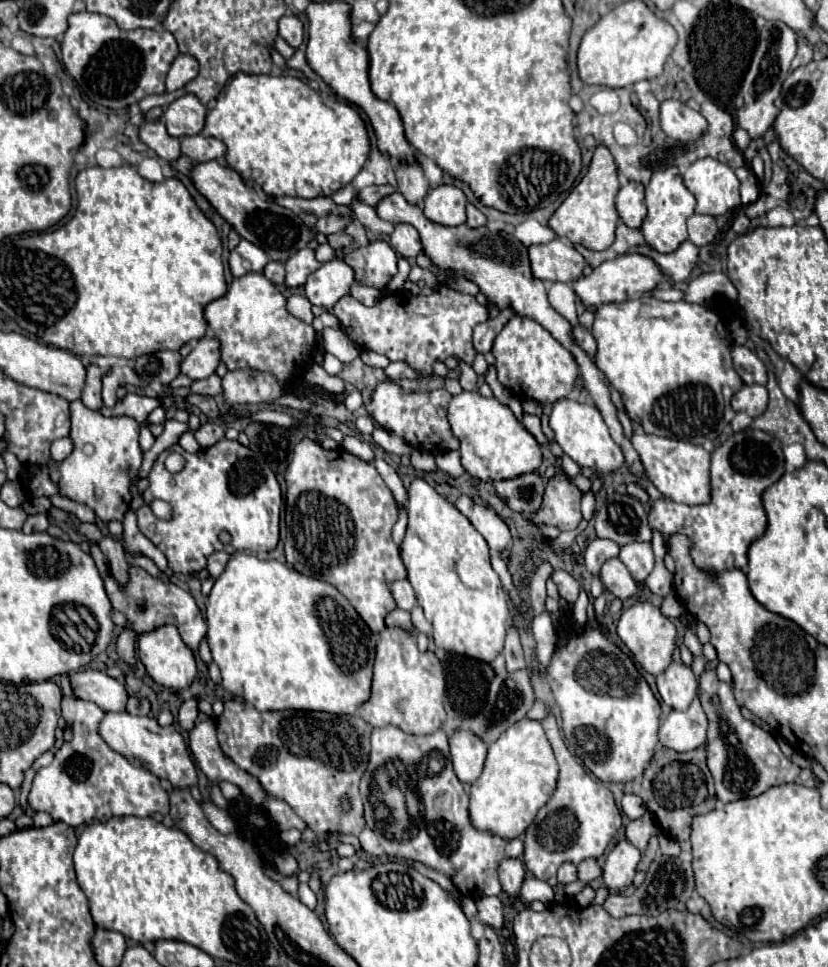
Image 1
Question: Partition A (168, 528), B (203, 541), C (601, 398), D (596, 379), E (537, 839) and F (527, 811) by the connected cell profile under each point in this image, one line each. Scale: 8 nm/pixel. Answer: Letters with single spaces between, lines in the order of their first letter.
A B
C D
E
F

